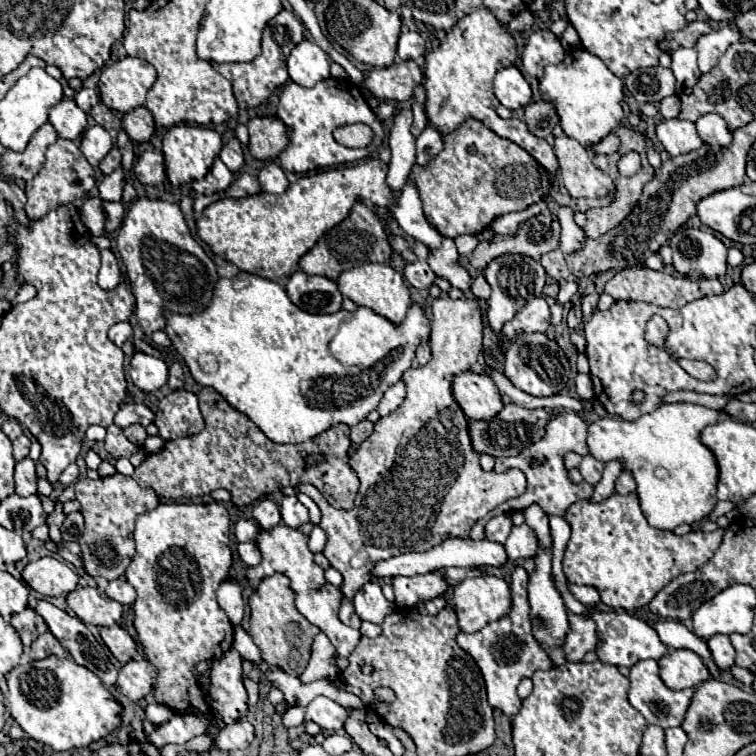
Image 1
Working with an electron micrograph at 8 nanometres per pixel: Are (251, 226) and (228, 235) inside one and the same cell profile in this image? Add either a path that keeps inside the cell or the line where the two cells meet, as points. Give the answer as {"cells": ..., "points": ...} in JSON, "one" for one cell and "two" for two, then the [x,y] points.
{"cells":"one","points":[[237,229]]}

